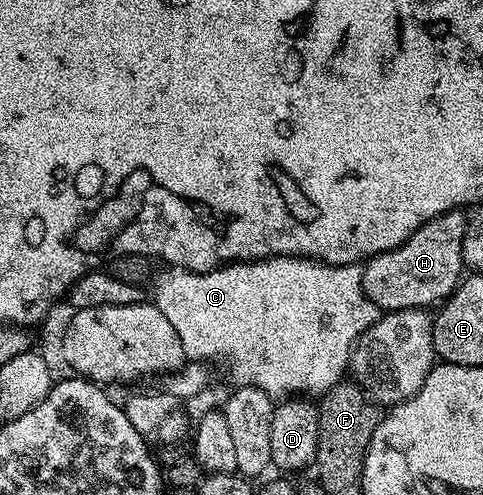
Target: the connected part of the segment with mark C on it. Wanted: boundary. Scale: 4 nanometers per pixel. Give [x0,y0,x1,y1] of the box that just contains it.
[154,257,378,400]

